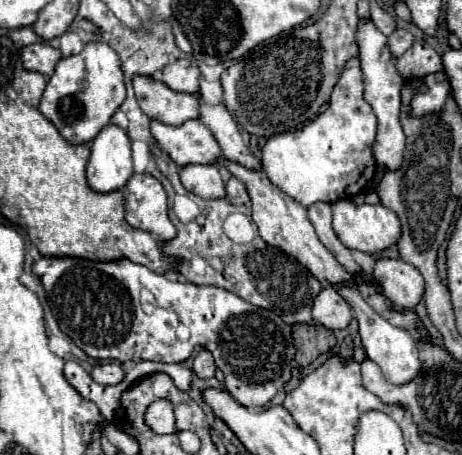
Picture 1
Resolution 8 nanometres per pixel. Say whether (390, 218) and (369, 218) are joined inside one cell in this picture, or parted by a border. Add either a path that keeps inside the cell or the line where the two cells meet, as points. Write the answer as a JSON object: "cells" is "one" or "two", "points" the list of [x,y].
{"cells":"one","points":[[391,219],[383,235]]}

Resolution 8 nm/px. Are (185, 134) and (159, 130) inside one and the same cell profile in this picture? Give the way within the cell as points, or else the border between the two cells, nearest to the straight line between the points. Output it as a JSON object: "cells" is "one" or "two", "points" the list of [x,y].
{"cells":"one","points":[[172,135]]}

